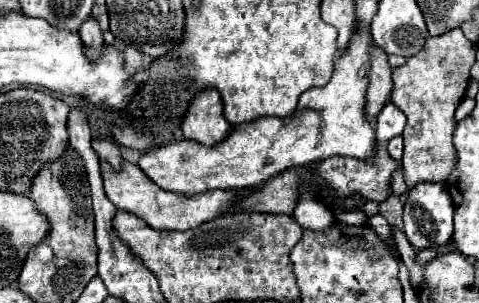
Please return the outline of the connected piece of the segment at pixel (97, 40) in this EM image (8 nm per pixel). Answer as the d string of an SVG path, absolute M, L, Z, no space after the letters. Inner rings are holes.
M89 16L89 18L81 24L79 34L81 34L83 44L87 44L87 56L89 56L89 58L99 56L101 50L103 50L103 32L101 32L101 28L99 28L99 22L97 22L93 16Z

